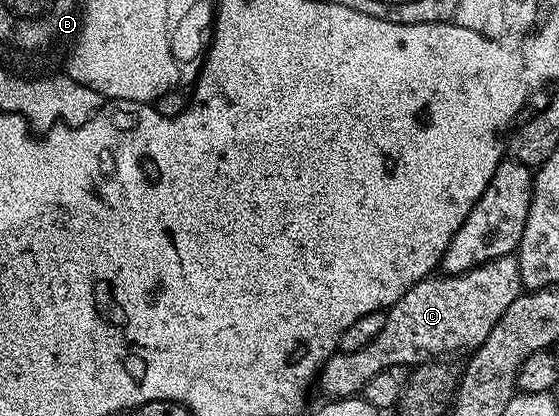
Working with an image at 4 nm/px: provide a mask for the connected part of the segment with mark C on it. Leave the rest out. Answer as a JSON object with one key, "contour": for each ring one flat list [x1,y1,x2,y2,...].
{"contour":[[513,254,484,262,462,274,445,274,440,276,441,278,437,277,430,276,422,282,416,282,406,294,399,296,396,304,384,311,383,328,379,336,375,336,375,340,367,344,367,348,359,348,359,352,350,354,338,352,325,361,325,365,319,371,319,386,321,382,321,390,325,393,326,399,352,398,360,395,364,391,367,380,371,380,371,376,379,376,383,368,392,366,412,368,449,356,445,354,463,353,464,355,466,352,479,349,483,340,491,336,491,328,499,324,499,316,503,316,503,312,507,312,507,308,511,308,513,301,523,292,519,264]]}

